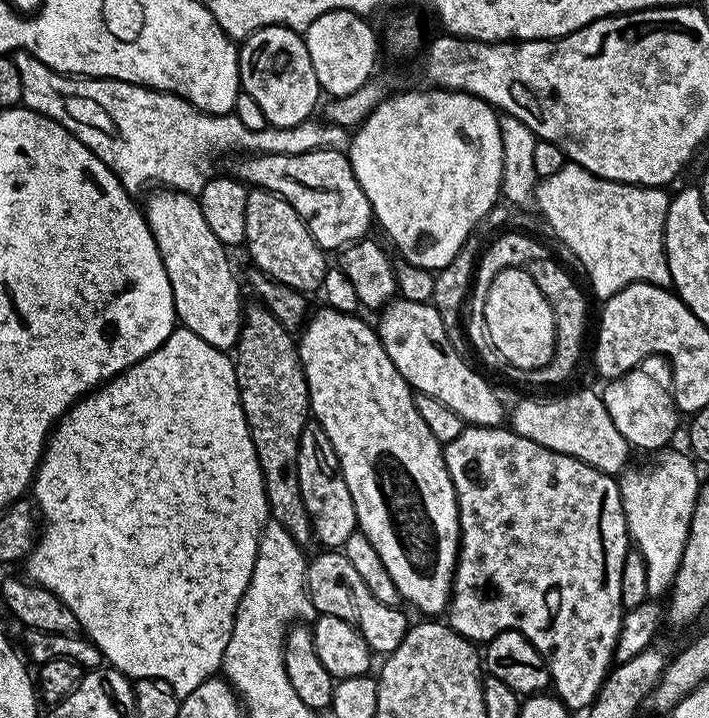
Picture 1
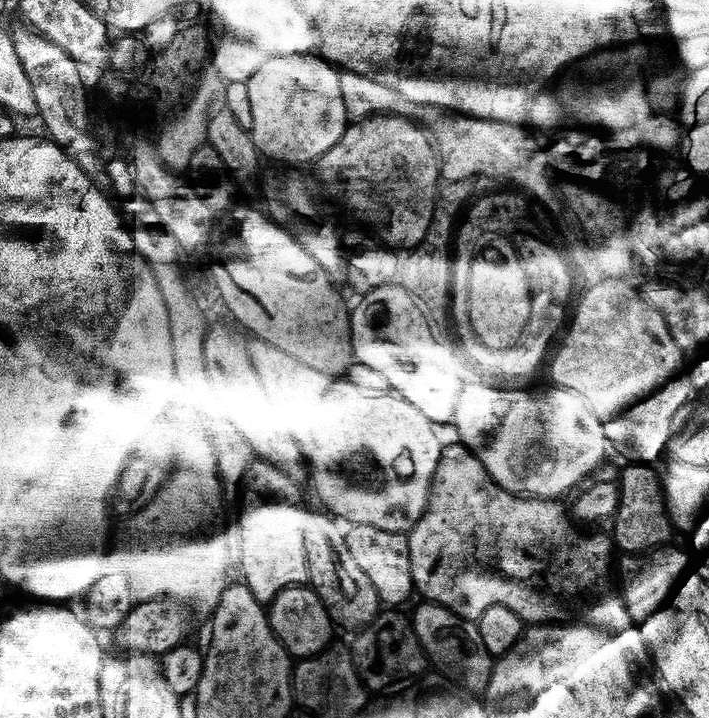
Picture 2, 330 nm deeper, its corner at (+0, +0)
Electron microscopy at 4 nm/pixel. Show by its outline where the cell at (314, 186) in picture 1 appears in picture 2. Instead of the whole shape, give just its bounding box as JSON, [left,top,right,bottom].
[315,116,442,250]

